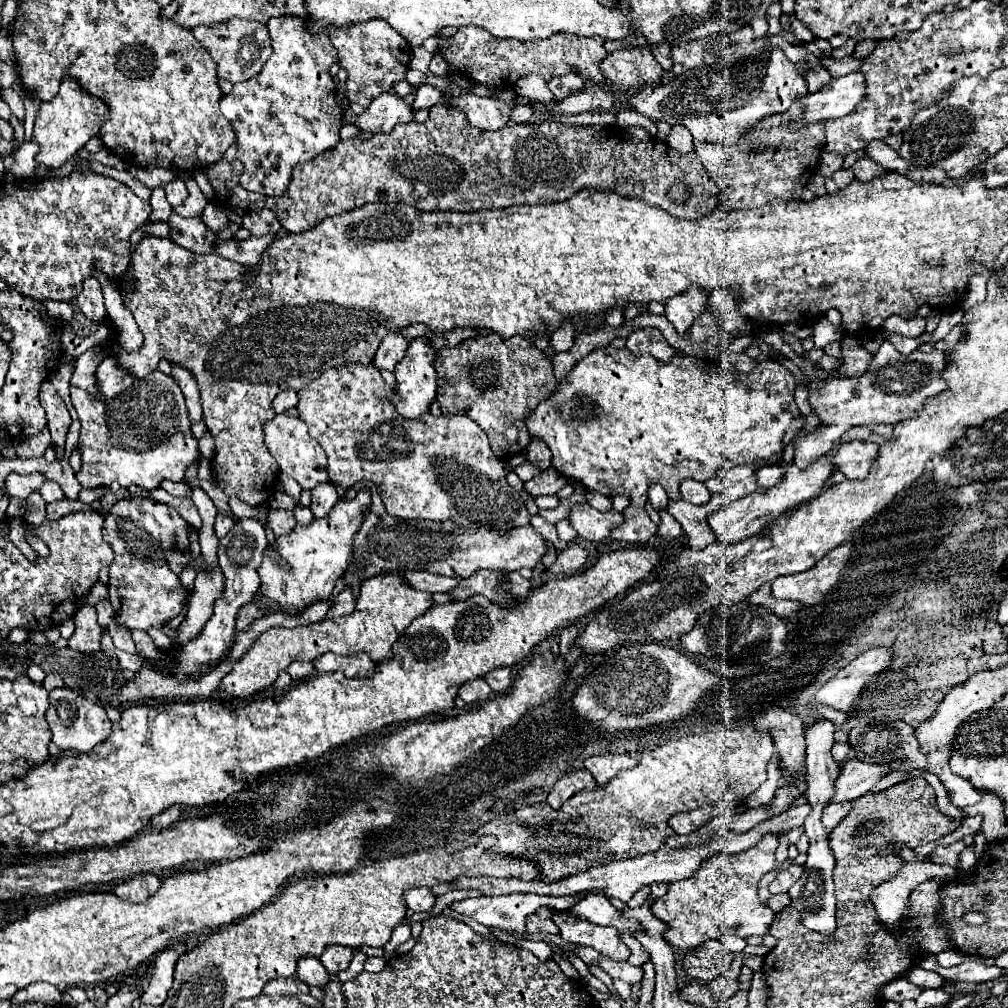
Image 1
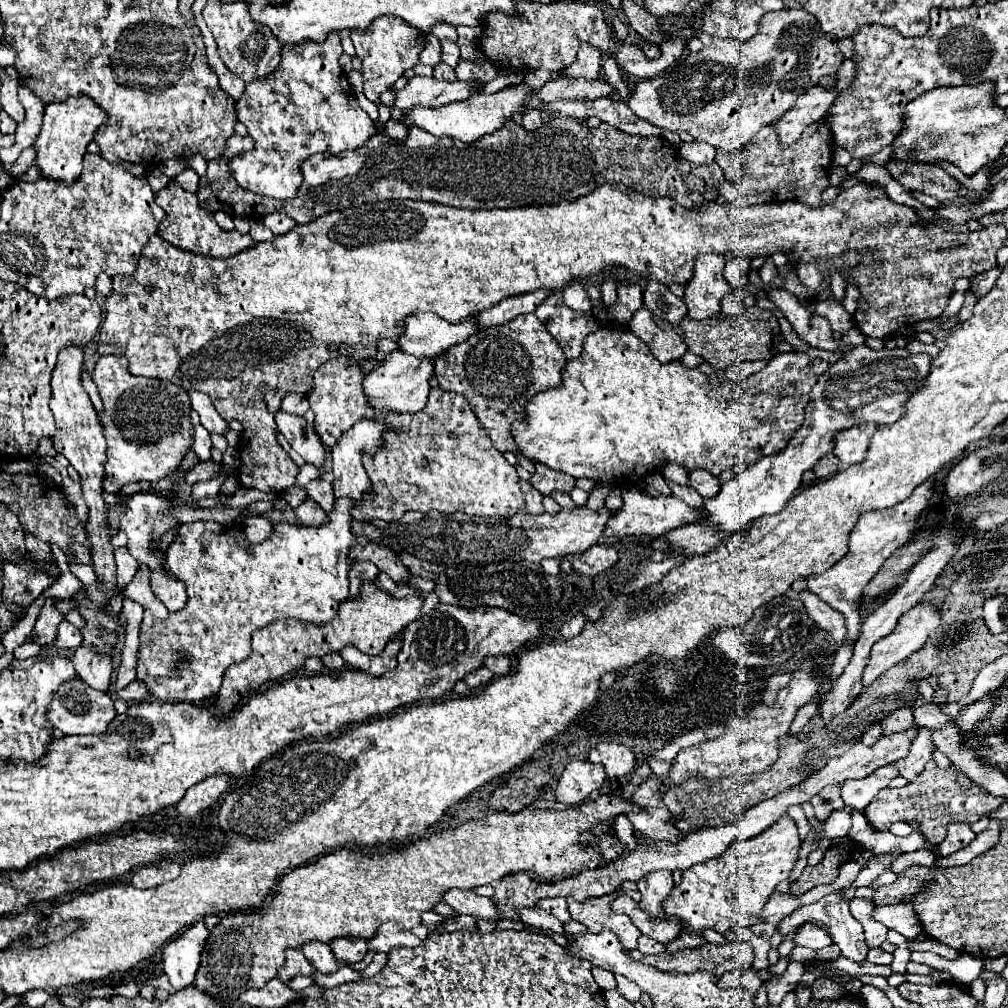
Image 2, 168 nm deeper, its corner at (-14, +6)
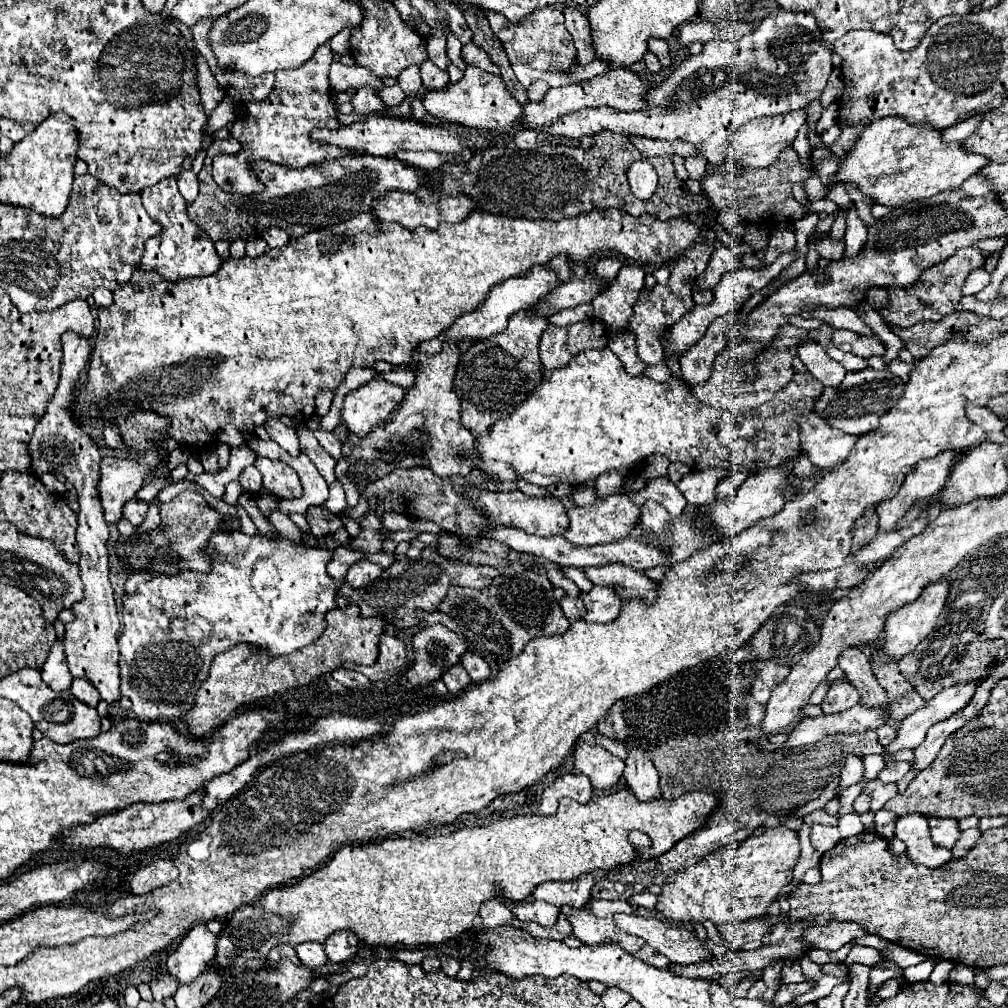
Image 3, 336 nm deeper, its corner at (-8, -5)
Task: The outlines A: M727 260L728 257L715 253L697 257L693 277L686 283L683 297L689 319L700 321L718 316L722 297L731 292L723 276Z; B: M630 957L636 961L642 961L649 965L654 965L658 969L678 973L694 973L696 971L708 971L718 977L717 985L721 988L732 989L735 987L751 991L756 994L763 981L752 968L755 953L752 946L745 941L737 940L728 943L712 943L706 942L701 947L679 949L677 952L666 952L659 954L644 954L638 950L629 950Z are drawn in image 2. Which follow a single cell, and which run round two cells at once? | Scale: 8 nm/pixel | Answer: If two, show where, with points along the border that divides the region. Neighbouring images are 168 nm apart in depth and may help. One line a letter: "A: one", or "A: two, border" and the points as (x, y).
A: one
B: two, border (751, 968), (729, 970), (719, 978)

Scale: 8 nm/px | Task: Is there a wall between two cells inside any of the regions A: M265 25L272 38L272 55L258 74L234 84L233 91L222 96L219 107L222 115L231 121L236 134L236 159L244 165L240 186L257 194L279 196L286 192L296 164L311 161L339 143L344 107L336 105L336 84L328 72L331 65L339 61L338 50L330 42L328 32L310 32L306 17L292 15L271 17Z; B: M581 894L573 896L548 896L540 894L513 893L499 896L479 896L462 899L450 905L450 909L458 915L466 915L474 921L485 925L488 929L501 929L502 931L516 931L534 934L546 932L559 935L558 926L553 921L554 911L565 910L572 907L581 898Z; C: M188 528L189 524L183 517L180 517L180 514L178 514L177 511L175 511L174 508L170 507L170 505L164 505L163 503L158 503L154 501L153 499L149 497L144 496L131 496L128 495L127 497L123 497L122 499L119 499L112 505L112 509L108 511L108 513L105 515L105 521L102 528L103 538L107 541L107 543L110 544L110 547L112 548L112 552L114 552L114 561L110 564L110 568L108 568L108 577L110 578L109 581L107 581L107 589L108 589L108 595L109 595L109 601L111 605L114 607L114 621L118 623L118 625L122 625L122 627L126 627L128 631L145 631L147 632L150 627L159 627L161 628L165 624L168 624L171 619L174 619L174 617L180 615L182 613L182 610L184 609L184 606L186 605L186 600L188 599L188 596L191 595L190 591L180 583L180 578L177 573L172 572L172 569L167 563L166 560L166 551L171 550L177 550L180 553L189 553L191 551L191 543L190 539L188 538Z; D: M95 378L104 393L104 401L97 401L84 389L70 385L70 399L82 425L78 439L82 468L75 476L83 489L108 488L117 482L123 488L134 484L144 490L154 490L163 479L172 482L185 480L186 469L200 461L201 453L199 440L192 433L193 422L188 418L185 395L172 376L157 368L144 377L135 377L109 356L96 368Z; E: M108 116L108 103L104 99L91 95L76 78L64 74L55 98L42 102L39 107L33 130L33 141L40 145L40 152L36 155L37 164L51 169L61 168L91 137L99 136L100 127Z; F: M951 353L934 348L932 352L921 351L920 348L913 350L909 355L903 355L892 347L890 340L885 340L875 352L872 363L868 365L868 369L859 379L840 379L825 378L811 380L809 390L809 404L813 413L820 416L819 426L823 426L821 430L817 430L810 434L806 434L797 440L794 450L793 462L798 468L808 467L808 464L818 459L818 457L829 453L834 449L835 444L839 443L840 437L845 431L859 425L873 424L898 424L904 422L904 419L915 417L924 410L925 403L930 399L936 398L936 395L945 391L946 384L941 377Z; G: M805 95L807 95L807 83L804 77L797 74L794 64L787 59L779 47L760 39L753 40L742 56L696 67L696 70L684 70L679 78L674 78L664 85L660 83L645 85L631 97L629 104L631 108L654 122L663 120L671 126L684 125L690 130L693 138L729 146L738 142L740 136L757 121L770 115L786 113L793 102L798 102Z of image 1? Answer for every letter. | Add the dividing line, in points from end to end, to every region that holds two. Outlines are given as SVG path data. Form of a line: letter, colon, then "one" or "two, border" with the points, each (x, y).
A: one
B: two, border (553, 911), (546, 906), (534, 910), (525, 919), (526, 932)
C: one
D: one
E: one
F: one
G: one

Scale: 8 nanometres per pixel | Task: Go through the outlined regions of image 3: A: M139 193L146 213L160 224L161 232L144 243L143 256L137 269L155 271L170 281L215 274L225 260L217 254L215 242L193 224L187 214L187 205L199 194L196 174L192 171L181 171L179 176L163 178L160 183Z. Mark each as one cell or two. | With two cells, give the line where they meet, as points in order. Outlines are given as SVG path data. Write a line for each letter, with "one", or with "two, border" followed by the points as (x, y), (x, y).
A: two, border (176, 177), (179, 193), (188, 203)

